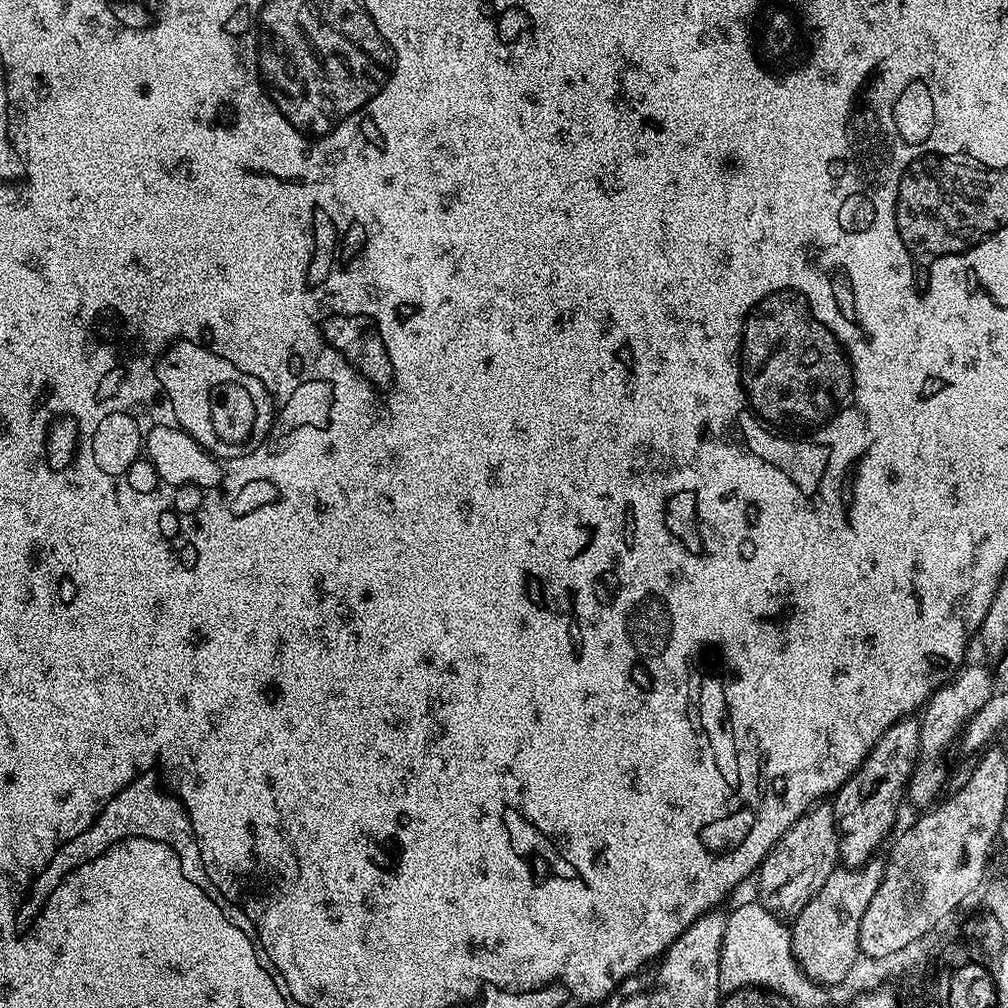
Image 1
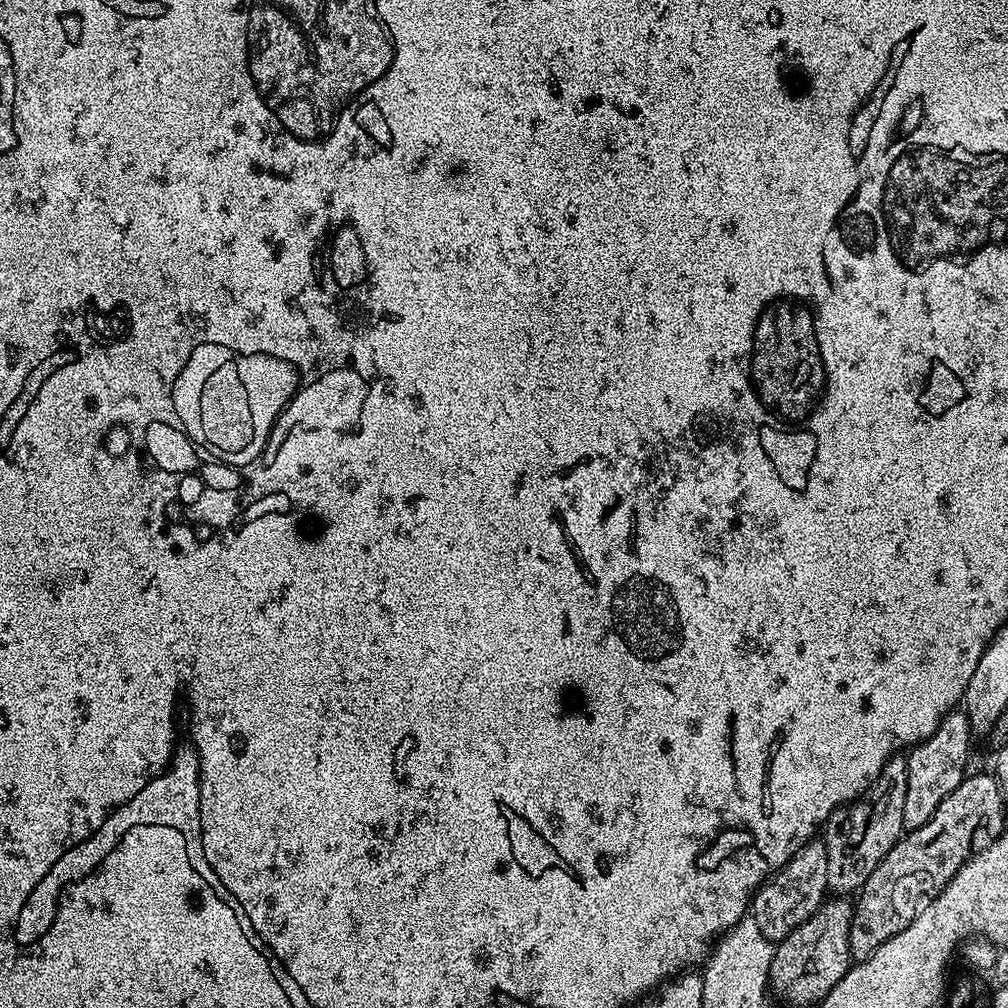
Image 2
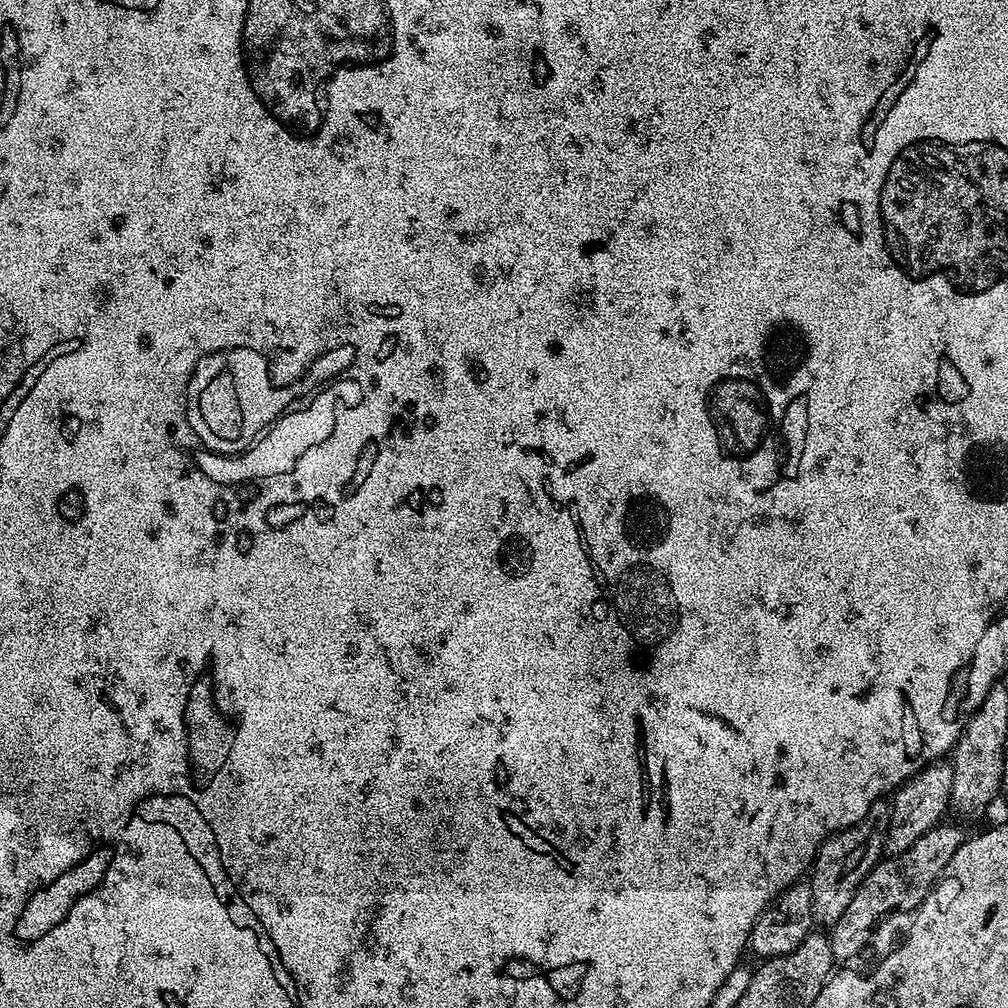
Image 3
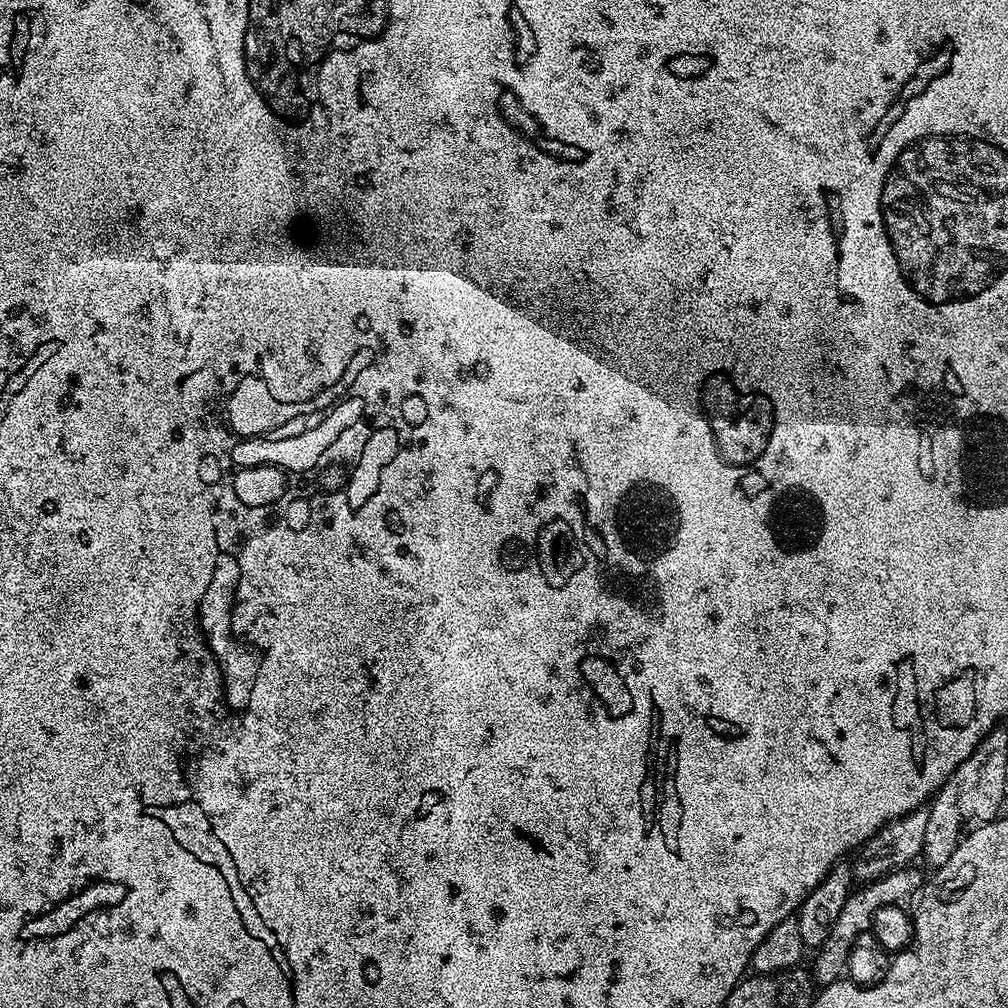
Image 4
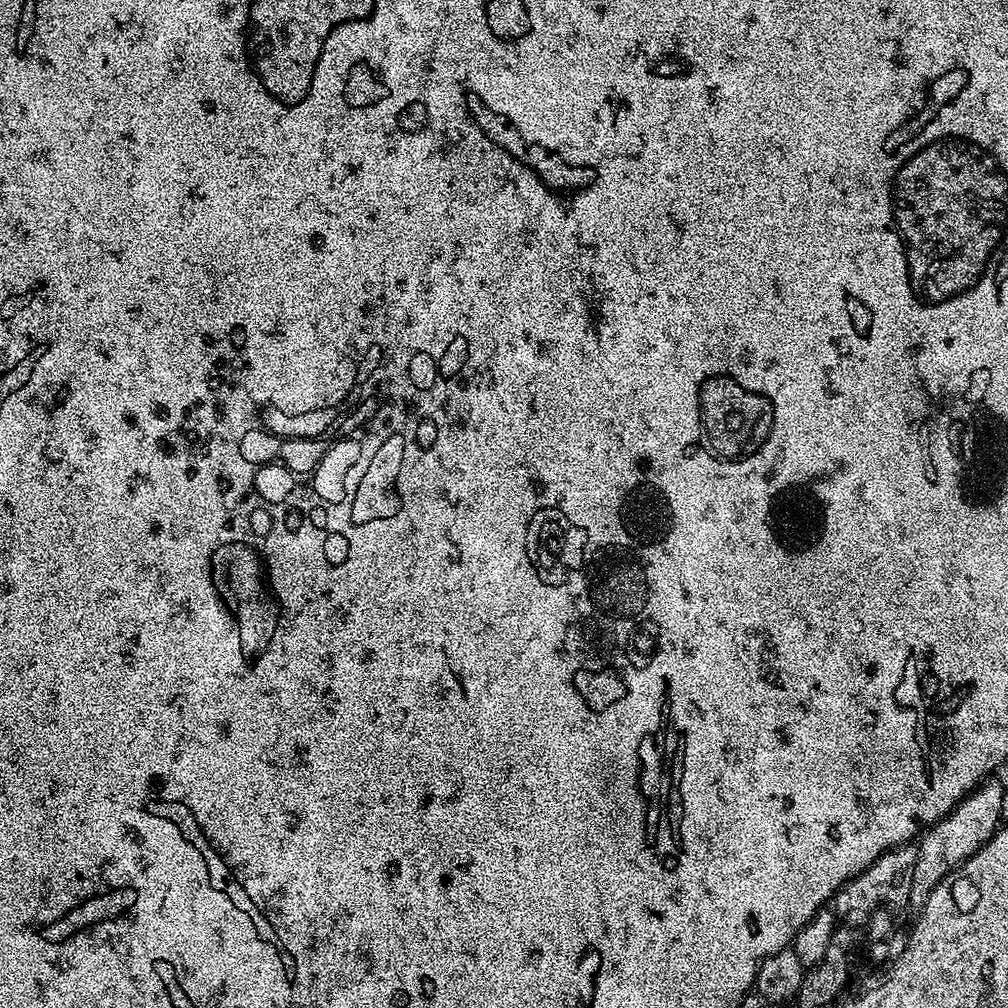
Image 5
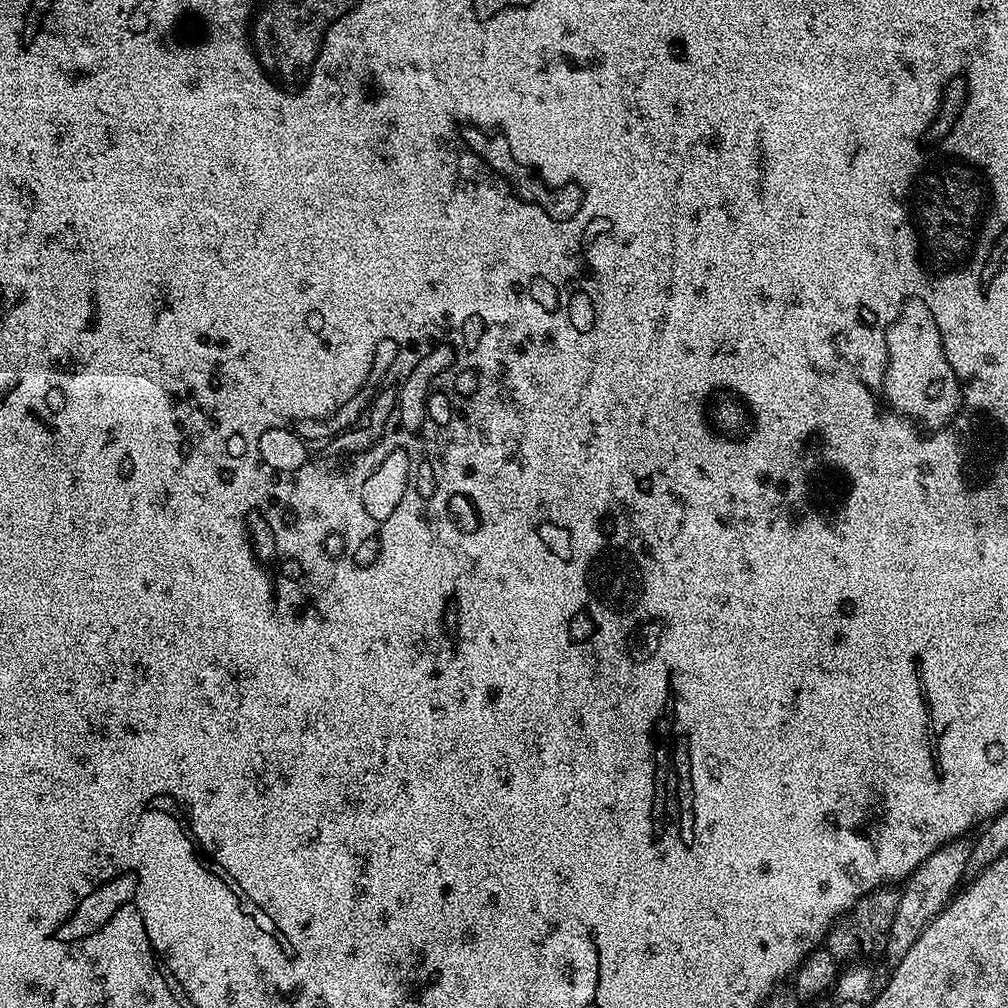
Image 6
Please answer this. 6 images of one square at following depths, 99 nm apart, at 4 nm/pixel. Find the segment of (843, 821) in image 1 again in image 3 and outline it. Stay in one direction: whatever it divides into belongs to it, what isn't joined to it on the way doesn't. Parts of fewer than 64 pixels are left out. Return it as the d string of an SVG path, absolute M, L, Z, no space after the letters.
M876 803L864 820L835 832L816 851L816 858L810 865L812 880L808 884L813 925L824 930L831 929L838 918L842 918L846 906L850 906L850 898L854 898L858 886L867 878L870 870L880 863L885 855L884 830L888 827L889 811L887 803Z

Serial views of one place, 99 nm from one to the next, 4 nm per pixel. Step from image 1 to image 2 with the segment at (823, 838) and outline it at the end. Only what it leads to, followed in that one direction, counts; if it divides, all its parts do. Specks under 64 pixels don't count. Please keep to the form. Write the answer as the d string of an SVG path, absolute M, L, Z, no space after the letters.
M813 838L803 844L784 865L756 889L750 905L750 919L767 940L785 940L806 918L820 909L826 899L826 846L823 839Z

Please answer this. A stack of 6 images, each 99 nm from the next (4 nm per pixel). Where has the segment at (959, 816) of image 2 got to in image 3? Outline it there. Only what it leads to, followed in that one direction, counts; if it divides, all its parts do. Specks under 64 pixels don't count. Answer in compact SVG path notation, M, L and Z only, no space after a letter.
M948 823L937 824L935 828L922 834L922 838L918 838L918 842L910 846L910 850L889 855L870 870L870 874L858 886L854 898L850 898L850 906L846 906L842 918L838 918L838 922L827 933L833 961L854 959L867 946L872 927L883 916L888 916L891 912L911 913L919 908L920 903L943 877L950 858L954 858L956 851L964 845L966 832L958 825Z

